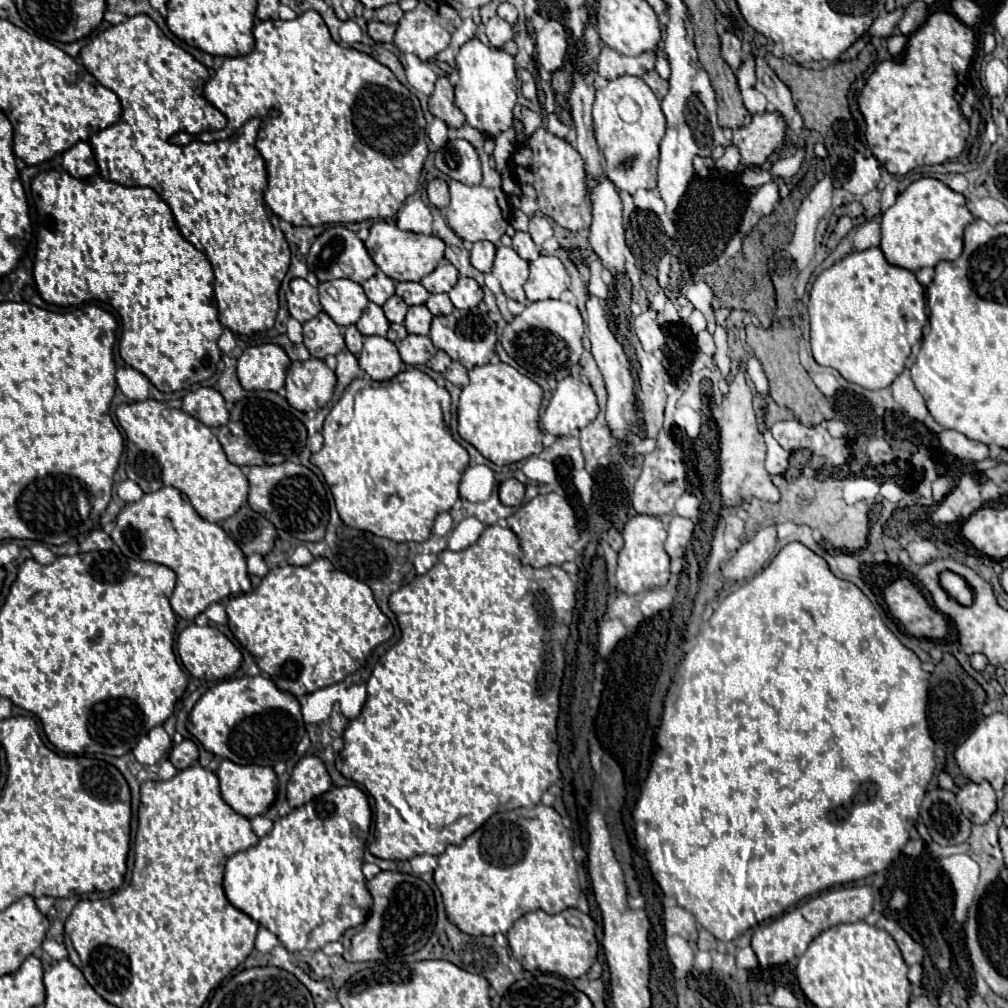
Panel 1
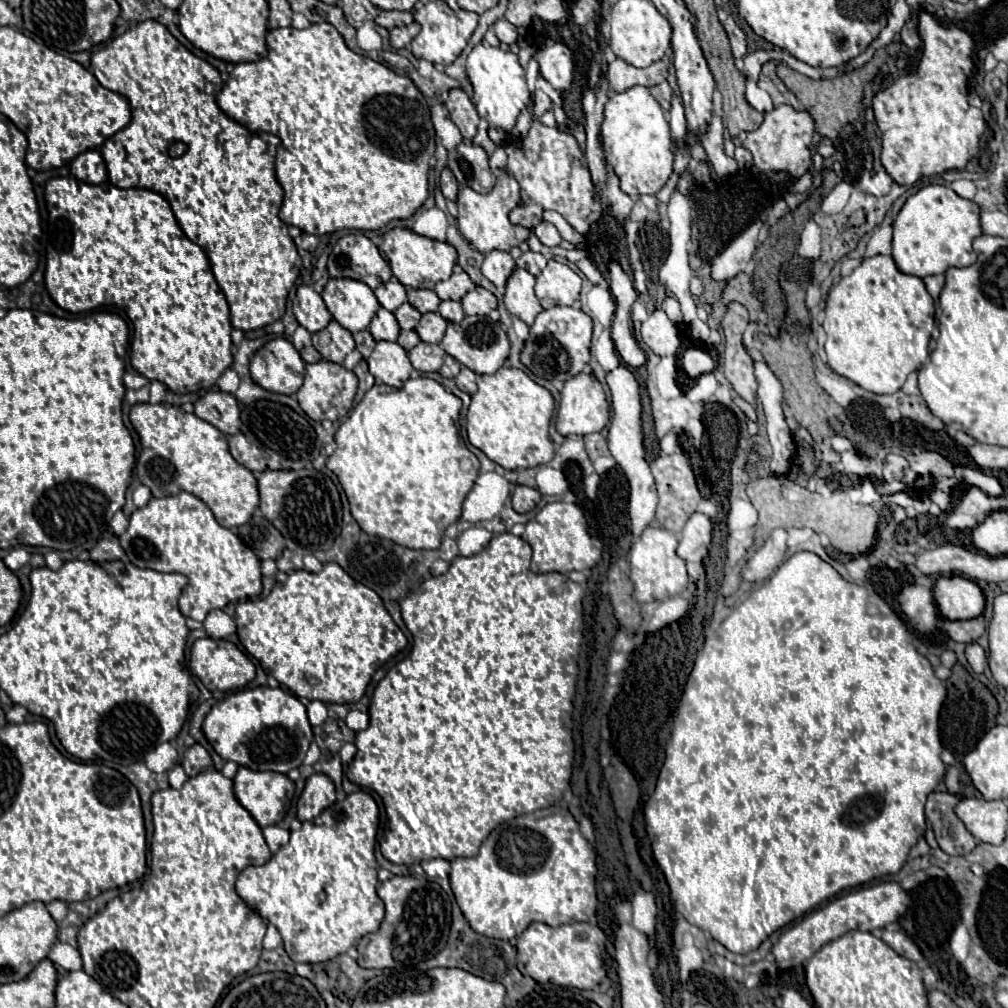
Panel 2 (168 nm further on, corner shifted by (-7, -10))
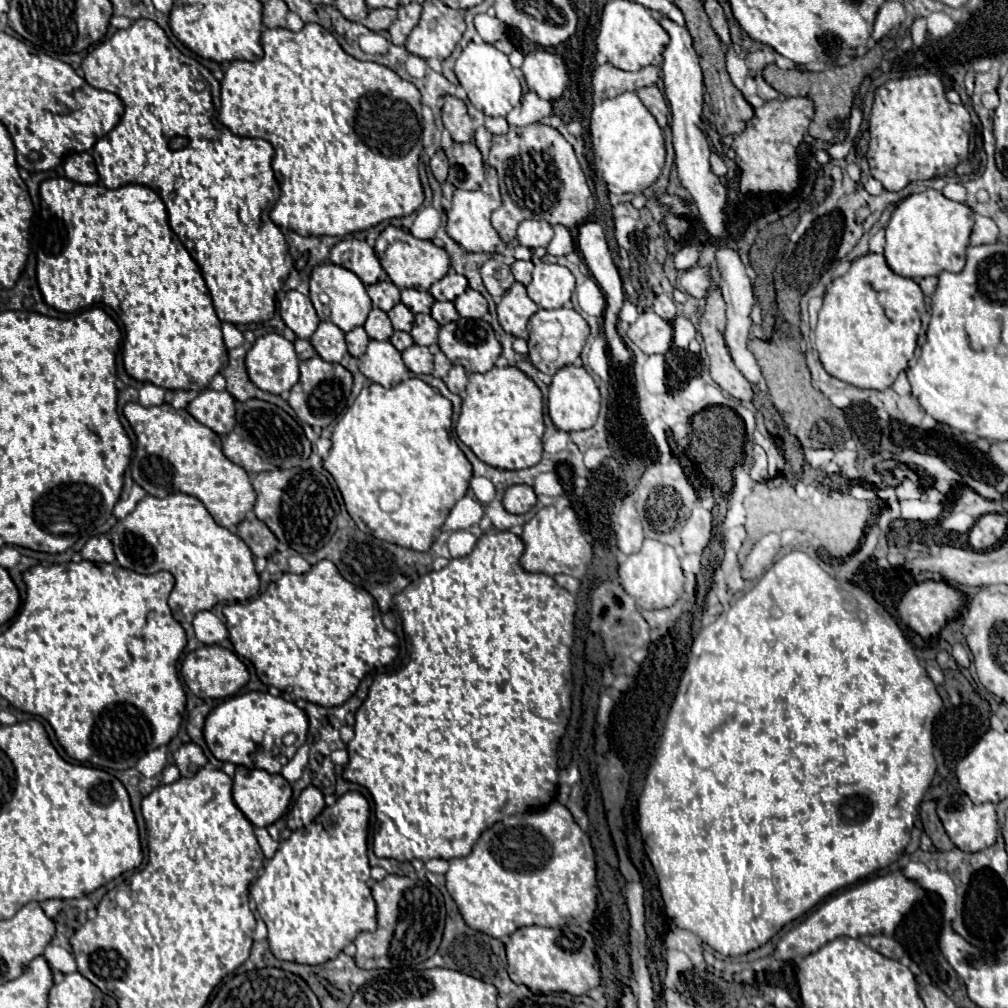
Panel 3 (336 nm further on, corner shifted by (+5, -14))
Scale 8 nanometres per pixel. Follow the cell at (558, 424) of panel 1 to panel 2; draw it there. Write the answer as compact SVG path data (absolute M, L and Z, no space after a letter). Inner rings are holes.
M576 374L574 378L570 378L568 382L564 382L562 388L562 400L558 406L558 414L556 414L556 430L570 438L570 436L586 436L592 432L600 432L608 420L610 420L610 412L608 412L608 402L604 396L604 390L600 386L600 382L596 378L592 378L590 374Z

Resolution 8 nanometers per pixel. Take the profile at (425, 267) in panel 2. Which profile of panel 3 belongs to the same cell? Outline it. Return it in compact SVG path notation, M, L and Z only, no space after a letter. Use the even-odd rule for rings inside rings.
M388 226L376 240L376 256L380 258L382 268L388 272L390 280L398 288L416 288L416 290L430 290L430 286L444 278L450 268L450 258L444 248L438 248L430 240L414 238L410 232L404 232L402 228Z

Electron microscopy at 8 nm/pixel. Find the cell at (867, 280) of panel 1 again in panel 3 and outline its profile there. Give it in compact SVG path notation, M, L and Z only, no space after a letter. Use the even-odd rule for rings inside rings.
M870 252L856 258L850 270L830 284L818 314L814 342L826 372L858 388L892 386L914 356L924 312L920 286L912 278L894 274L882 254Z

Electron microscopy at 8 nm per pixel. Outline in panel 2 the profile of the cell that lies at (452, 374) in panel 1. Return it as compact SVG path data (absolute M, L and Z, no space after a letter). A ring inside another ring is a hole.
M462 368L460 374L454 378L456 380L456 386L462 390L462 392L468 392L468 394L474 394L476 392L476 374L468 368Z

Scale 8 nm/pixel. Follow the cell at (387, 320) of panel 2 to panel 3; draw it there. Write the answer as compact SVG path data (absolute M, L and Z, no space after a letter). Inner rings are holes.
M372 308L372 310L370 310L364 328L366 328L368 336L374 338L374 340L390 340L392 332L394 332L388 314L382 312L380 308Z

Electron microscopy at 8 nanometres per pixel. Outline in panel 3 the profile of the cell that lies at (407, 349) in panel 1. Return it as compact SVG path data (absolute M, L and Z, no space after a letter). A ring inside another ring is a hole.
M412 344L402 352L402 360L408 370L412 370L416 376L420 374L430 374L432 372L432 354L426 346Z

